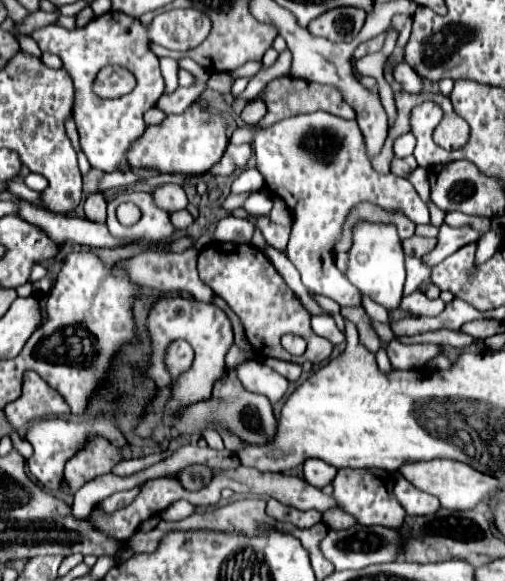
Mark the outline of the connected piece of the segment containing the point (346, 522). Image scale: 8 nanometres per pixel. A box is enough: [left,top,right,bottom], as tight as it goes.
[324,508,354,530]

